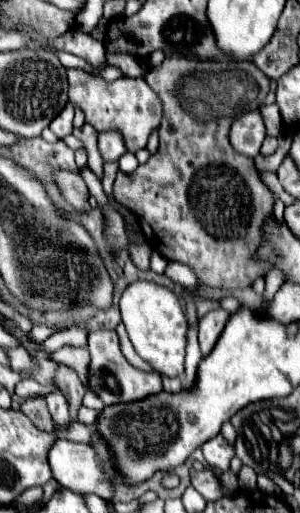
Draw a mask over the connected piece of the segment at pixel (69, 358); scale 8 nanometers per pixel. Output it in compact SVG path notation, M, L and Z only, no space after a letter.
M62 347L58 351L50 353L52 361L64 361L66 365L74 367L80 375L80 381L86 379L86 363L88 363L88 349L86 347Z

